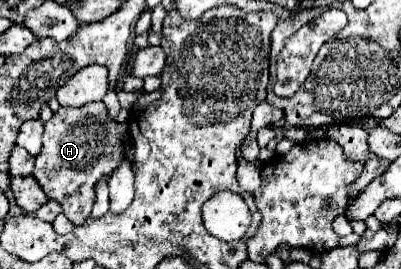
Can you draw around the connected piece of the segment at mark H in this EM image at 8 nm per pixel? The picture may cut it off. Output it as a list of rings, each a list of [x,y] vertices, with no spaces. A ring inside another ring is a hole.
[[[103,102],[99,104],[87,104],[81,108],[59,108],[57,114],[49,122],[45,122],[45,134],[43,134],[43,148],[41,154],[35,158],[35,170],[33,176],[41,184],[43,192],[57,200],[63,206],[63,214],[75,224],[83,224],[89,214],[91,206],[95,202],[95,184],[101,176],[109,176],[123,160],[123,142],[119,140],[119,132],[125,132],[127,128],[115,120],[107,118],[107,108]]]

